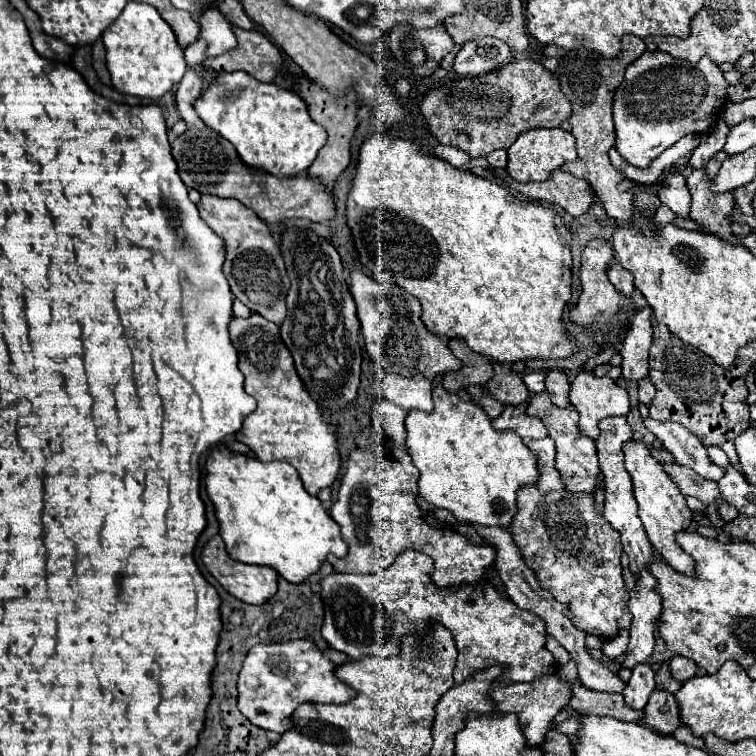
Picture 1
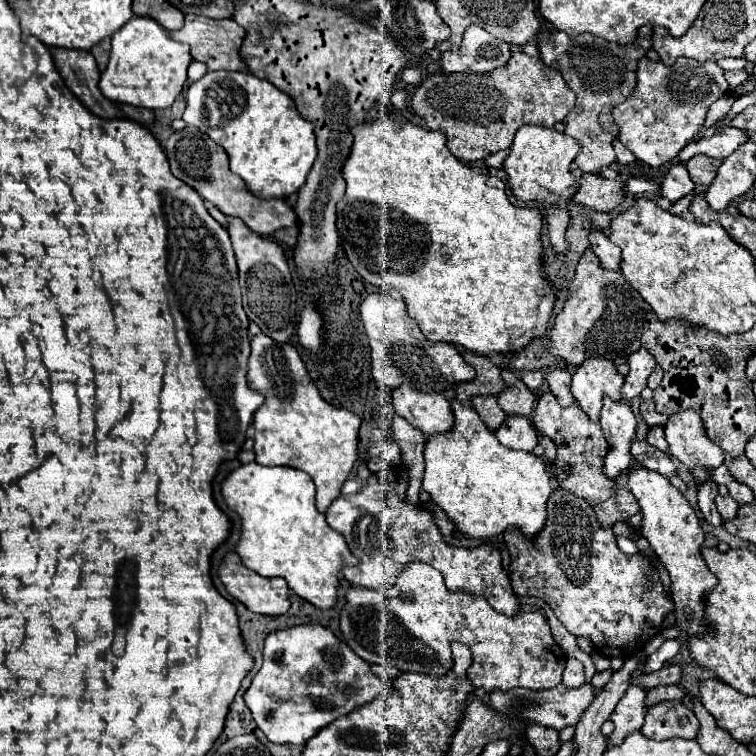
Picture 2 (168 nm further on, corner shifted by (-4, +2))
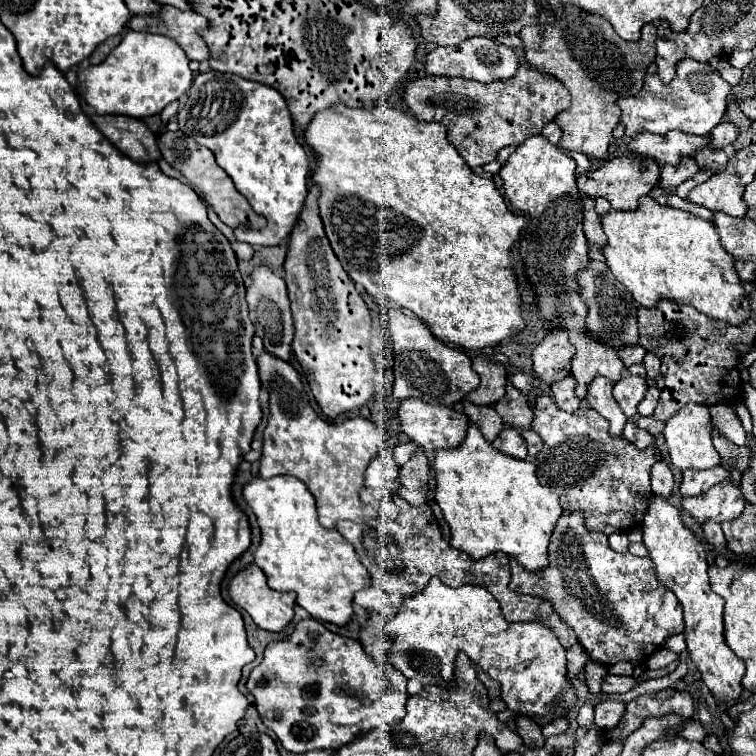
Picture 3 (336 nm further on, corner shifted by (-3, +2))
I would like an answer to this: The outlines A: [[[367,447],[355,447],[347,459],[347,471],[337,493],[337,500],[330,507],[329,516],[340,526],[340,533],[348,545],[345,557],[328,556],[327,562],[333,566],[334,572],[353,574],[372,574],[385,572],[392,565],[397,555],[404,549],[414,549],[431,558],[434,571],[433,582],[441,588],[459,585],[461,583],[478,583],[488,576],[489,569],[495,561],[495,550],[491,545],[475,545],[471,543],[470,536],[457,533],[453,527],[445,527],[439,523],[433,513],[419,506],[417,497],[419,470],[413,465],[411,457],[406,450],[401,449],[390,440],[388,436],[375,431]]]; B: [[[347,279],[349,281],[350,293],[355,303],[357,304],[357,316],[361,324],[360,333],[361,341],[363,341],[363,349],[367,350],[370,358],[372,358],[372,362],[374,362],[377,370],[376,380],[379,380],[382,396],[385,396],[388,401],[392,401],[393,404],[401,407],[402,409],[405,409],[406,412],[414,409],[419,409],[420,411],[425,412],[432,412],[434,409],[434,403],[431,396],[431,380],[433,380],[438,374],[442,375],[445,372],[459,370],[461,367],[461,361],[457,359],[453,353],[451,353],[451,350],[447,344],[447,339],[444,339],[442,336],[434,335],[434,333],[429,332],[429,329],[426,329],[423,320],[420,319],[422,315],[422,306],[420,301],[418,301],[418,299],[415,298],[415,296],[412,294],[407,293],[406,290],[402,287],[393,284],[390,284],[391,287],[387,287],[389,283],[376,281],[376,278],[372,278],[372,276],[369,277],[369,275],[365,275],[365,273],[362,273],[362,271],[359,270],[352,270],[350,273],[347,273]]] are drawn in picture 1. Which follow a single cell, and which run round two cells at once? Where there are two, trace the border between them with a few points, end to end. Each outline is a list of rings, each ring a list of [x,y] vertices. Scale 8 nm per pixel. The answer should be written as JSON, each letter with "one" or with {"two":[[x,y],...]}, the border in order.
{"A":"one","B":{"two":[[377,372],[385,370],[398,372],[405,376],[420,372],[430,380]]}}

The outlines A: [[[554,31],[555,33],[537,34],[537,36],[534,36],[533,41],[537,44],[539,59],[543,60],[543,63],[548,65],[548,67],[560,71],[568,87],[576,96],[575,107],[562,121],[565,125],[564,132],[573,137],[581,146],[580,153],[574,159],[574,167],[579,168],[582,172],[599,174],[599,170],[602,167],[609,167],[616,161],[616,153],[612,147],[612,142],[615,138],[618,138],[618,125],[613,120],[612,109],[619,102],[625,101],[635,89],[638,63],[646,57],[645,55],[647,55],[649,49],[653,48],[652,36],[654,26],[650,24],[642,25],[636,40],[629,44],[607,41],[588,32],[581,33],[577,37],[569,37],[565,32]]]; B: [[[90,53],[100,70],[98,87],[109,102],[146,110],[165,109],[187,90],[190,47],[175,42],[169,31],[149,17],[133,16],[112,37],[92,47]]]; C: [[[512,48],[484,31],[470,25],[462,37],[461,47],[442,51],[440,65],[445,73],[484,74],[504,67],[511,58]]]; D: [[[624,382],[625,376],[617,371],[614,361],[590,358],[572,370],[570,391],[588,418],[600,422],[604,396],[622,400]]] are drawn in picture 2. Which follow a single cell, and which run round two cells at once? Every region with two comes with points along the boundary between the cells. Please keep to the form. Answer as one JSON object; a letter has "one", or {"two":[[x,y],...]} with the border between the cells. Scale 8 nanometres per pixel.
{"A":"one","B":{"two":[[111,37],[109,57],[105,68],[100,72]]},"C":"one","D":"one"}

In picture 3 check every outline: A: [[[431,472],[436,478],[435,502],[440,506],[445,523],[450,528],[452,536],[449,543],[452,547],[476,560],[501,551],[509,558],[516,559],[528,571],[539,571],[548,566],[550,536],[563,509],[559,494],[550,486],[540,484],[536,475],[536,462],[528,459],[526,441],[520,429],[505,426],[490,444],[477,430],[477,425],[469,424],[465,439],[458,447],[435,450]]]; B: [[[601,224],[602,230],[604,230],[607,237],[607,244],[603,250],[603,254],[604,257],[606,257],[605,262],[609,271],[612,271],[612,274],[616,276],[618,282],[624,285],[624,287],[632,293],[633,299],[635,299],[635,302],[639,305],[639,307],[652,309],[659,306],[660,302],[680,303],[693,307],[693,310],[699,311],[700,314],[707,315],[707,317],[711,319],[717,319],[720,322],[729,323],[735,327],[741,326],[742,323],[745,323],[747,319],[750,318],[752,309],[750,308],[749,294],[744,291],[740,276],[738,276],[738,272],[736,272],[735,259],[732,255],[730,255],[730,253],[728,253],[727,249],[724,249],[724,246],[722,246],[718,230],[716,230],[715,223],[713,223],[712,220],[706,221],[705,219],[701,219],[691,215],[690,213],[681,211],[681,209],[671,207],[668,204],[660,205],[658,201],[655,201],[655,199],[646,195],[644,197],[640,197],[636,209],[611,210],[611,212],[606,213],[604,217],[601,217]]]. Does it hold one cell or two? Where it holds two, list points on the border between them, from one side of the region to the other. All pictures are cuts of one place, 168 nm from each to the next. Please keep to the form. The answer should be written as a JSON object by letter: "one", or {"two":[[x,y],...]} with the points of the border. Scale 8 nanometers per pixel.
{"A":{"two":[[490,444],[510,456],[527,458]]},"B":"one"}

